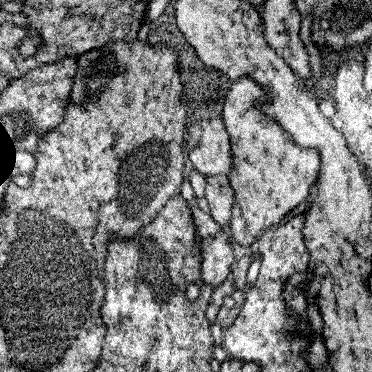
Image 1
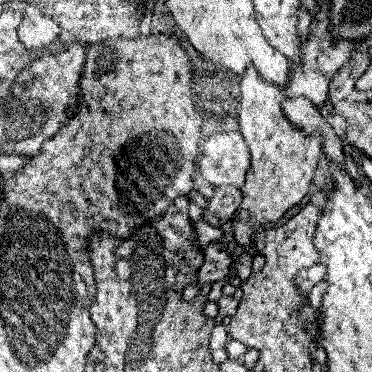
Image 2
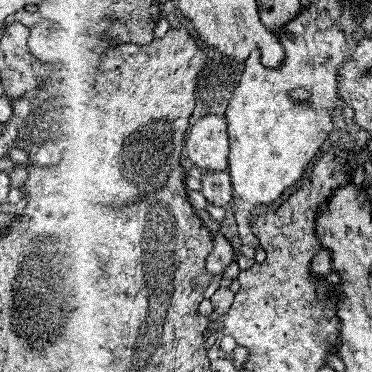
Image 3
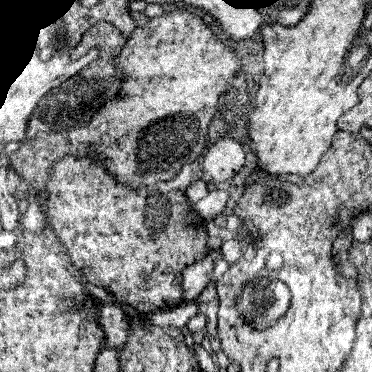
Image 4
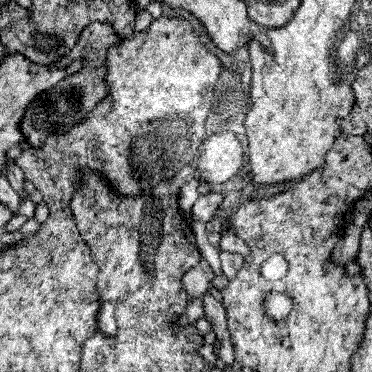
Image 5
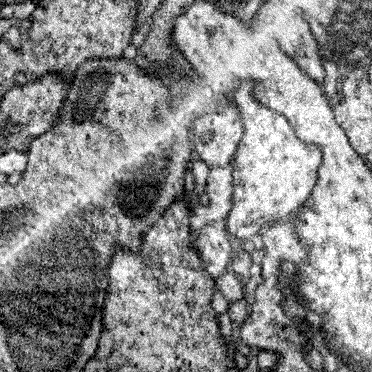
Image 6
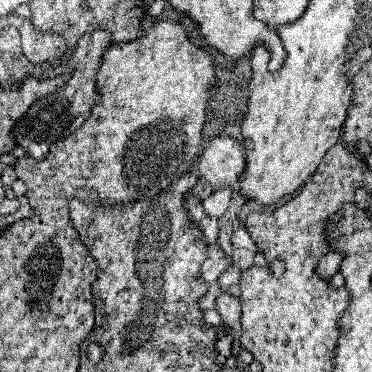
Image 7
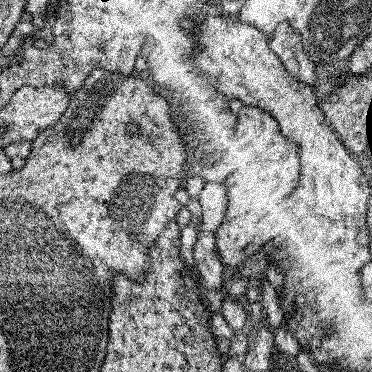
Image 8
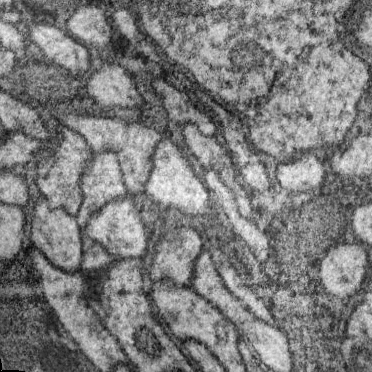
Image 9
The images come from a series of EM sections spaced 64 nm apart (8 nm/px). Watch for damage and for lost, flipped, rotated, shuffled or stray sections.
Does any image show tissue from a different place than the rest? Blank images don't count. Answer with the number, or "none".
9

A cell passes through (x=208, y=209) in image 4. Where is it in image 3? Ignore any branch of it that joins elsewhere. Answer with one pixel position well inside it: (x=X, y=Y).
(x=217, y=187)

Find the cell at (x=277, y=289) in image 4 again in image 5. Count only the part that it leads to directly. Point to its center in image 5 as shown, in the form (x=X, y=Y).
(x=278, y=305)

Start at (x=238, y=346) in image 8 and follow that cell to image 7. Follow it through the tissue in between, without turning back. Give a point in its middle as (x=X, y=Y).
(x=229, y=307)

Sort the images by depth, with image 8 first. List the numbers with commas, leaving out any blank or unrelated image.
8, 6, 1, 2, 3, 7, 5, 4

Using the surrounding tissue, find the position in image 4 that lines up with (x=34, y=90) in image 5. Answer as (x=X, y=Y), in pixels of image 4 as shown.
(x=39, y=88)

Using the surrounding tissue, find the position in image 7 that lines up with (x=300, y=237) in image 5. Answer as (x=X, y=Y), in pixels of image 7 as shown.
(x=297, y=243)

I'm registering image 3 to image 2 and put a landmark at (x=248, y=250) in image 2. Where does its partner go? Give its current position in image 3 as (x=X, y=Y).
(x=249, y=245)

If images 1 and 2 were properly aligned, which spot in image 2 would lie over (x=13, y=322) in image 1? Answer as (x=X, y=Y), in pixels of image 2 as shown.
(x=10, y=328)

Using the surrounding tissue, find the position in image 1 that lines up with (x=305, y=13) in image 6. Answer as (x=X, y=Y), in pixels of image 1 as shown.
(x=298, y=18)

